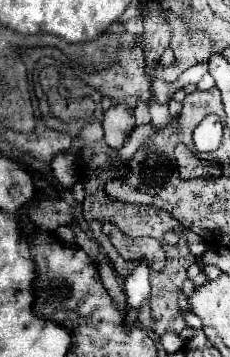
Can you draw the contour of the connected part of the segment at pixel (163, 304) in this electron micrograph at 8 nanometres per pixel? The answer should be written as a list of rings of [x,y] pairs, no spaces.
[[[180,238],[180,244],[174,248],[178,252],[178,274],[152,274],[152,318],[154,332],[162,336],[164,332],[182,332],[186,328],[184,318],[178,308],[178,290],[186,280],[186,268],[196,262],[196,258],[188,252],[186,240]]]

